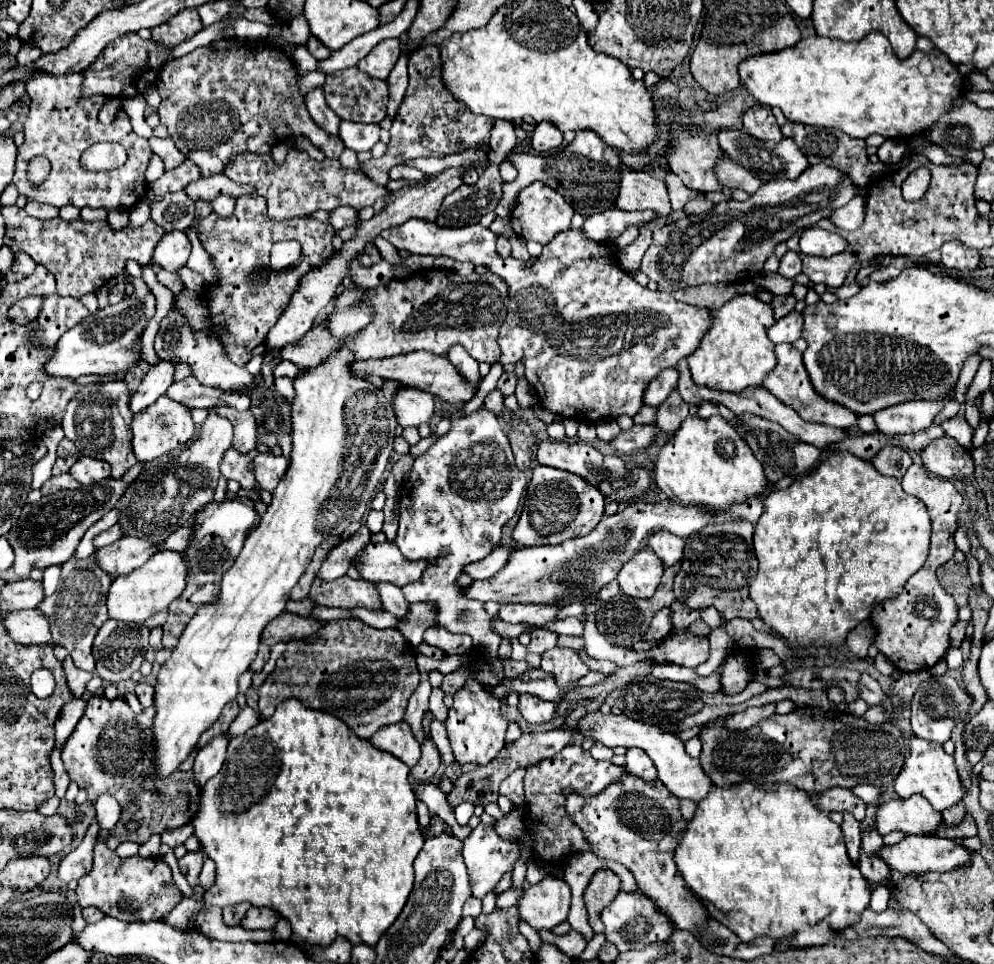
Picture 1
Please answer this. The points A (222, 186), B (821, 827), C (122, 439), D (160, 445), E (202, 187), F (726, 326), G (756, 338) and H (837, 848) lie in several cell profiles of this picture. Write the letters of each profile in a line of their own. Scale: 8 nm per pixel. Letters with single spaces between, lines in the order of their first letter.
A E
B H
C
D
F G

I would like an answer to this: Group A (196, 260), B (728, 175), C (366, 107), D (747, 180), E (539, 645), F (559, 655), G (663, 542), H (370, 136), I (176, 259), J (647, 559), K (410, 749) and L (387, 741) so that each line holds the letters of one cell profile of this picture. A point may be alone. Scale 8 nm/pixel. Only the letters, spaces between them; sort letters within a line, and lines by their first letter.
A
B D
C
E
F
G
H
I
J
K L

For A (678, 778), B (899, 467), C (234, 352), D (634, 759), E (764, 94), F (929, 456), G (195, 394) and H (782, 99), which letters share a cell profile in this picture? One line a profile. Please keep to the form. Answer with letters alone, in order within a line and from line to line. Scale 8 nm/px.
A
B
C
D
E H
F
G

